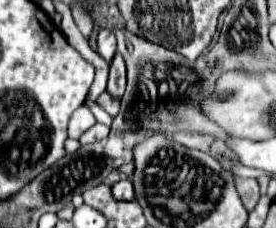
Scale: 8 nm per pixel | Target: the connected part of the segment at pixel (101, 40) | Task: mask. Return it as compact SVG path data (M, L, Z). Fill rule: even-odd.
M101 30L97 36L97 52L105 62L111 62L115 56L115 36L109 30Z

